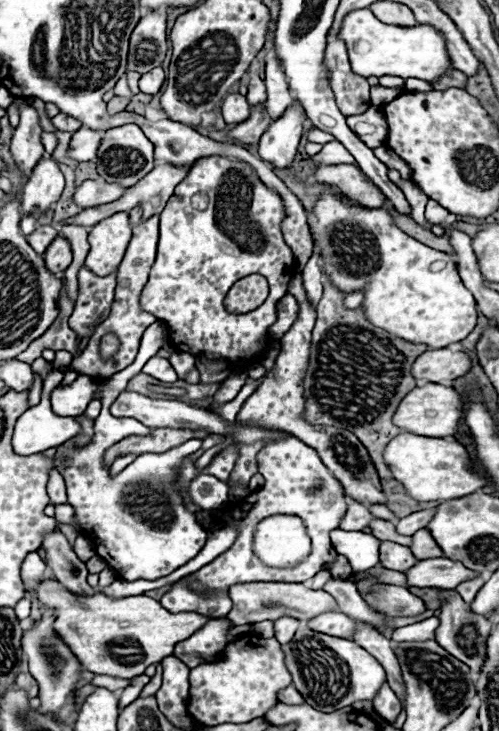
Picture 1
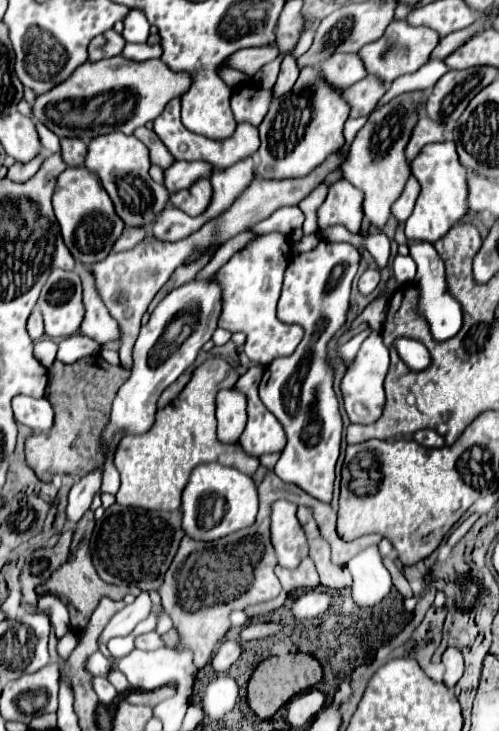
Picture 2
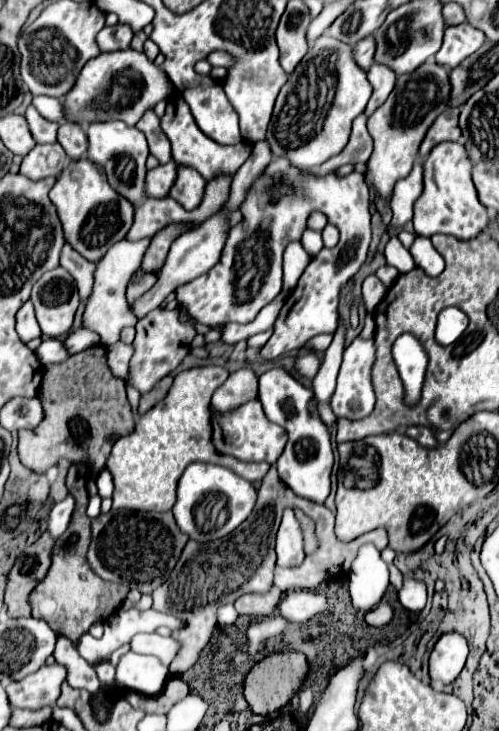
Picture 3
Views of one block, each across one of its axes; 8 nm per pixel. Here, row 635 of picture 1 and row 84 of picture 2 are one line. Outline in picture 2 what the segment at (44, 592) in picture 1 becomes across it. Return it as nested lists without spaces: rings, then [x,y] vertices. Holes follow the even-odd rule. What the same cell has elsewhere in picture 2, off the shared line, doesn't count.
[[[118,56],[118,58],[110,58],[110,60],[100,60],[100,62],[84,62],[82,66],[78,66],[78,70],[74,70],[74,74],[68,80],[60,82],[46,94],[36,96],[36,102],[32,104],[32,114],[38,122],[42,122],[46,128],[50,128],[58,138],[80,138],[88,144],[92,138],[110,134],[118,128],[122,128],[122,132],[130,136],[136,128],[146,126],[148,122],[156,120],[164,112],[166,104],[172,98],[186,94],[186,90],[190,90],[190,86],[192,86],[190,72],[174,72],[162,60],[144,60],[144,62],[126,60],[124,62]]]

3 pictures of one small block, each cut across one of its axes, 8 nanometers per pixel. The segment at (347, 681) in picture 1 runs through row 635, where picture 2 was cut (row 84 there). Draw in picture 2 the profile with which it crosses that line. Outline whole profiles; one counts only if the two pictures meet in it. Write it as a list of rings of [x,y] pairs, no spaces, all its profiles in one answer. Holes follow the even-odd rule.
[[[306,68],[300,70],[300,78],[294,84],[294,90],[286,94],[284,98],[278,98],[278,102],[270,104],[270,110],[266,118],[262,120],[260,128],[260,148],[256,152],[258,164],[256,164],[256,176],[266,180],[296,180],[308,176],[316,166],[320,166],[330,154],[334,154],[344,144],[344,122],[348,118],[348,106],[342,102],[342,94],[338,90],[330,90],[322,78],[318,78],[320,70]]]

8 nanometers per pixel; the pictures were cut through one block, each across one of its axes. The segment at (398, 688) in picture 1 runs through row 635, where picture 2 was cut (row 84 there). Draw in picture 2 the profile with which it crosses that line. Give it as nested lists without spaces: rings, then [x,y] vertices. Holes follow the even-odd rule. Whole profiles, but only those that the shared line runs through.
[[[366,76],[362,82],[356,82],[354,86],[346,88],[342,92],[342,98],[350,106],[350,118],[368,116],[378,104],[378,100],[384,96],[384,92],[386,92],[384,82],[374,76]]]

